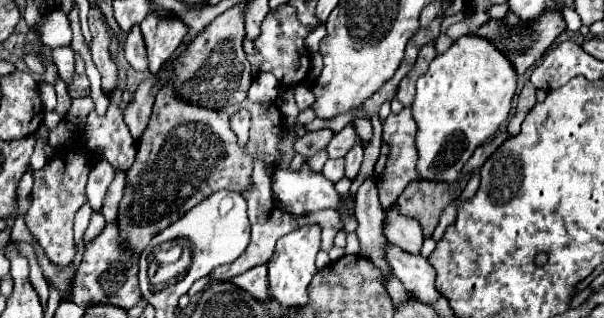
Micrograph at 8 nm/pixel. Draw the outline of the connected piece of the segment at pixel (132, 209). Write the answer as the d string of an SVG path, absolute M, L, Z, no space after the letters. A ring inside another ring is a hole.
M170 85L160 89L154 111L152 111L150 125L146 127L146 131L140 139L136 161L132 163L132 167L126 173L124 195L118 205L118 227L120 227L118 241L120 241L120 245L126 247L130 253L140 255L154 235L158 235L168 225L178 221L186 211L196 207L200 201L204 201L212 193L222 191L222 189L242 193L242 189L246 189L246 185L250 185L250 157L262 157L262 161L266 161L270 167L274 167L274 161L278 161L276 145L280 141L280 135L282 135L282 115L274 103L244 101L240 105L230 105L226 109L214 111L214 109L198 107L198 105L192 105L192 103L180 99L178 93ZM242 107L246 107L252 113L250 141L248 141L246 149L238 147L236 135L230 129L230 115L240 111Z

